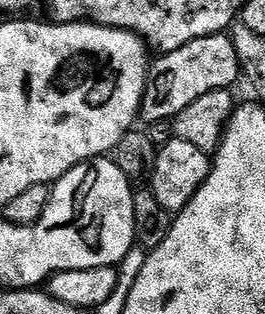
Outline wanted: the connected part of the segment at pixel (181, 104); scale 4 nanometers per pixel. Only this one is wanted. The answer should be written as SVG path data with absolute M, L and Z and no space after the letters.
M226 34L196 38L196 42L188 42L180 46L180 50L161 53L157 59L155 64L153 61L149 65L146 73L146 89L142 95L140 113L141 119L146 119L150 124L161 120L173 121L180 114L180 110L196 102L196 98L212 94L212 90L233 89L238 76L240 80L236 46Z

